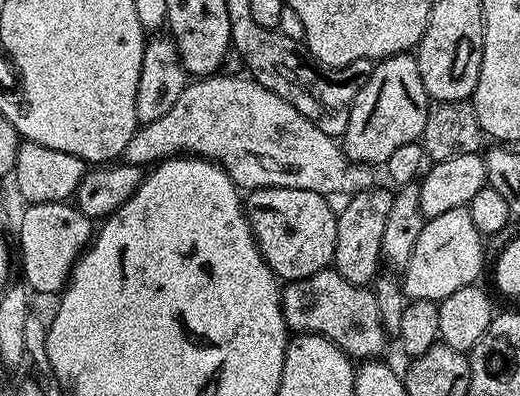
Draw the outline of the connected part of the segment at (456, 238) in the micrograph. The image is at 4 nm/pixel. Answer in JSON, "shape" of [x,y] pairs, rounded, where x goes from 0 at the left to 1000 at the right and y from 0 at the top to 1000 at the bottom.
{"shape":[[[900,525],[852,533],[852,543],[823,551],[798,604],[798,634],[775,682],[775,727],[787,760],[837,760],[875,745],[890,725],[912,717],[925,689],[933,639],[925,631],[929,593],[906,563]]]}

